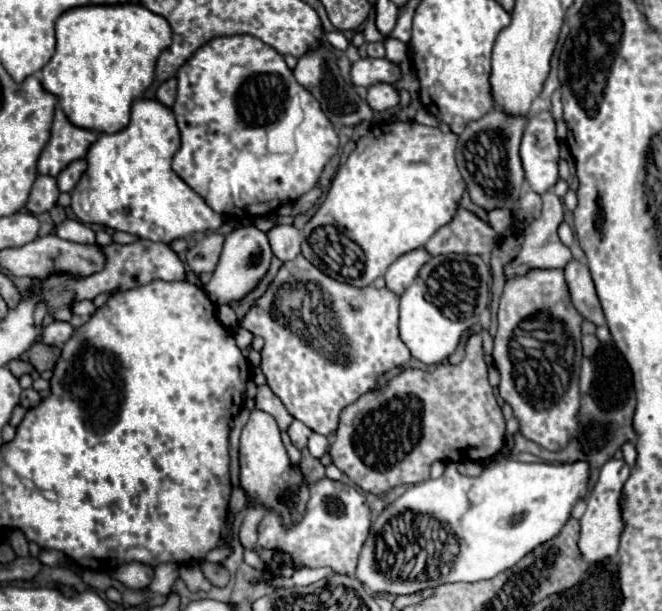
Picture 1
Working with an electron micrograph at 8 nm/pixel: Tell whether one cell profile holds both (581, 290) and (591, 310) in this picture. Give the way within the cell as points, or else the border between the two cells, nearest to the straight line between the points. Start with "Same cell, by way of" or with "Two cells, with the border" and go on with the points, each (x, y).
Same cell, by way of (590, 308)

